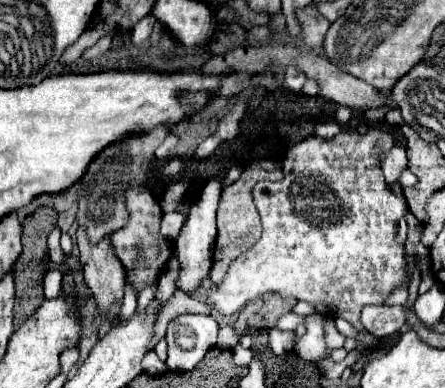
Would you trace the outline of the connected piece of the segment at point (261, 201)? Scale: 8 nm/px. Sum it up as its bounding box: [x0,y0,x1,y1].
[206,129,406,353]

